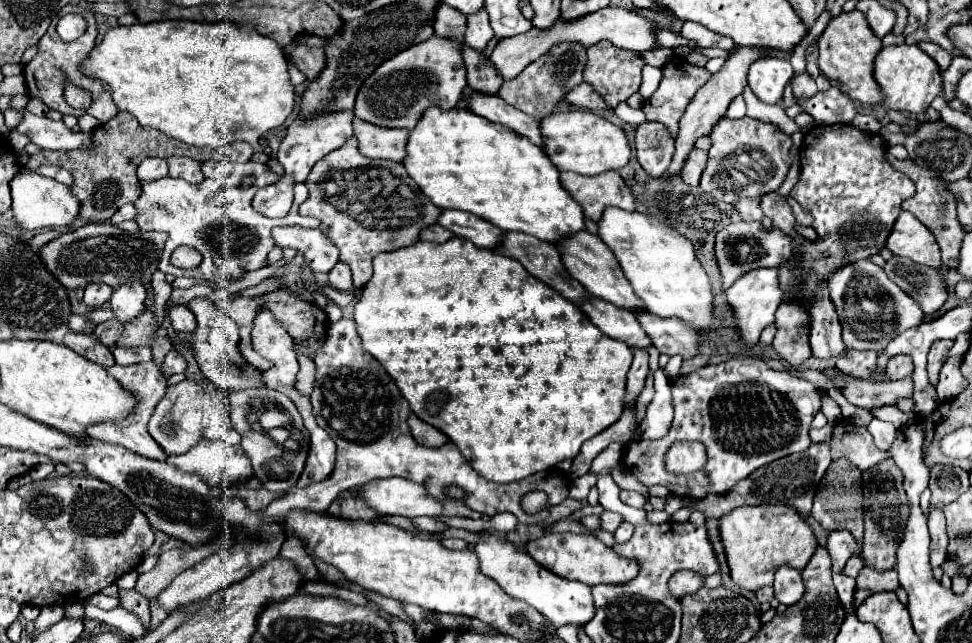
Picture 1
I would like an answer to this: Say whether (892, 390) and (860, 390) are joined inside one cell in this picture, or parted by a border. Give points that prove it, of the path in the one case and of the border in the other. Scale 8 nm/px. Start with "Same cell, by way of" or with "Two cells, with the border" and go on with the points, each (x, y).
Same cell, by way of (876, 389)

